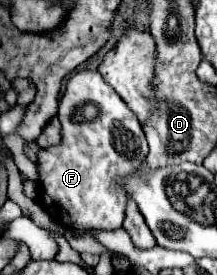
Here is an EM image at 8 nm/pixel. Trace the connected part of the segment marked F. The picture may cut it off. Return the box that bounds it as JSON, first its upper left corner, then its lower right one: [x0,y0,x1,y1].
[38,71,148,231]

